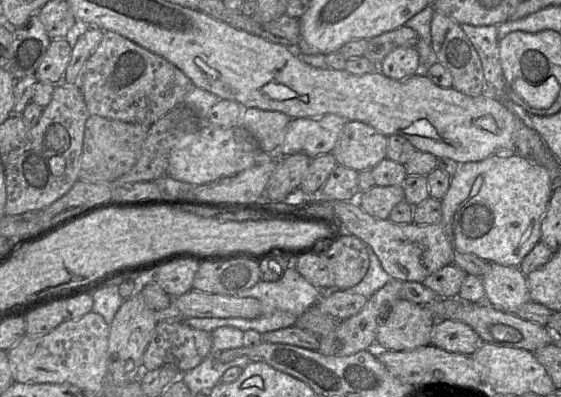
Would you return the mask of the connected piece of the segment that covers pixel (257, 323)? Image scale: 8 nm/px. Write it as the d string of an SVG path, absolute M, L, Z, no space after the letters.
M289 266L283 276L273 282L260 280L253 287L240 291L236 295L239 298L252 297L260 300L263 304L263 315L255 319L244 318L187 318L183 321L186 325L212 333L215 329L223 326L231 326L242 331L255 330L260 334L281 328L295 326L299 316L312 305L315 305L322 297L322 290L308 282L299 274L294 266Z

